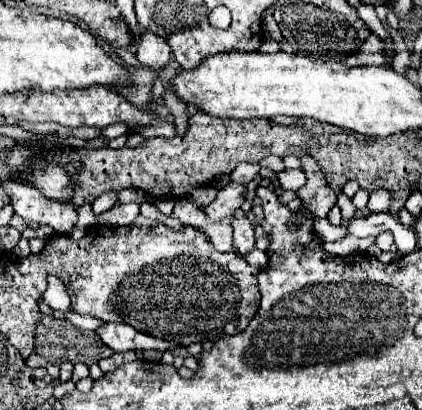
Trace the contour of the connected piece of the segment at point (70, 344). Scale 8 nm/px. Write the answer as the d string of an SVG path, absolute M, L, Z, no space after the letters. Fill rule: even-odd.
M43 316L41 324L37 326L37 340L35 340L35 352L27 358L27 366L31 368L43 368L47 364L61 364L65 360L77 364L97 364L99 360L103 358L109 358L113 354L113 350L109 346L105 346L99 336L95 332L89 332L89 330L81 330L77 326L71 326L69 322L65 320L59 320L59 318L49 318L49 316Z

